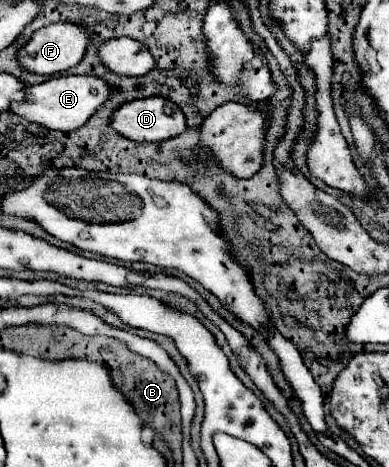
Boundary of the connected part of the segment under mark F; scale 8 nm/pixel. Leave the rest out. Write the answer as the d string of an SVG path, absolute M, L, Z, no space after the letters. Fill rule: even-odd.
M53 23L53 25L47 25L47 27L43 27L43 29L39 29L31 35L31 39L17 51L17 63L21 65L23 71L37 73L37 75L63 73L83 59L87 43L89 41L87 41L85 31L79 29L77 25L73 25L73 23Z

